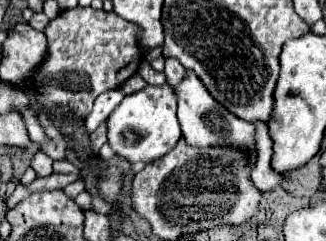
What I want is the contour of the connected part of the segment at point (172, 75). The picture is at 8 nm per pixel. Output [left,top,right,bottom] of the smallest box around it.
[164,57,184,85]

